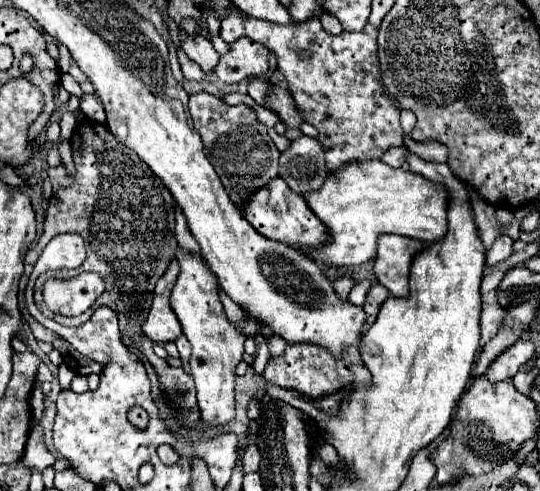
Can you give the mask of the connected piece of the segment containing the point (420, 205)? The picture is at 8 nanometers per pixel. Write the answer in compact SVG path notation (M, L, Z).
M380 160L348 164L344 170L332 172L328 182L312 194L304 194L312 212L328 226L332 240L308 256L328 266L358 266L376 256L376 240L380 234L398 234L426 244L444 240L448 232L448 190L424 176L390 168Z

